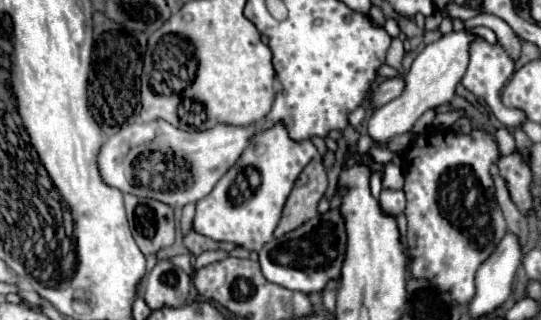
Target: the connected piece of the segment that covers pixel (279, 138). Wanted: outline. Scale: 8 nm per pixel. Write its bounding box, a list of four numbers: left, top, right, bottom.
[194,123,318,251]

